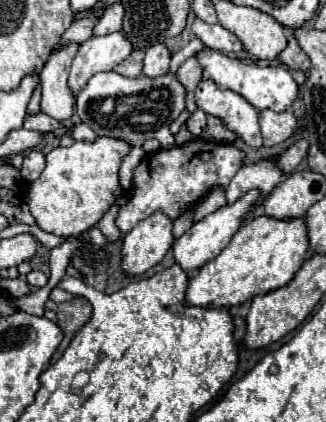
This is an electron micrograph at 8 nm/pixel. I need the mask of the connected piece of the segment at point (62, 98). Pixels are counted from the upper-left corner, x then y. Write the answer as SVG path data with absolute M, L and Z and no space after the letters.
M78 44L64 46L62 50L50 56L50 60L40 72L40 82L42 82L40 108L44 114L56 118L58 122L68 122L74 114L74 94L70 92L68 86L68 74L76 50Z

